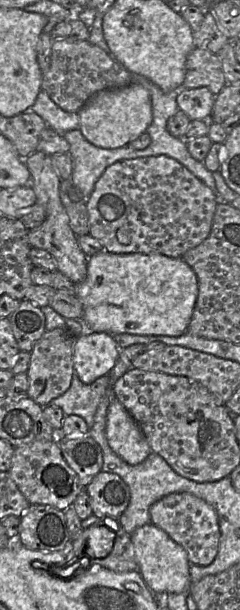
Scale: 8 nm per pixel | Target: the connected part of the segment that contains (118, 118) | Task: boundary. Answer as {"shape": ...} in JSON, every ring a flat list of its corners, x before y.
{"shape":[[138,84,105,89,91,97,78,114,79,130,87,141,100,148,120,148,147,132,153,119,151,96]]}

